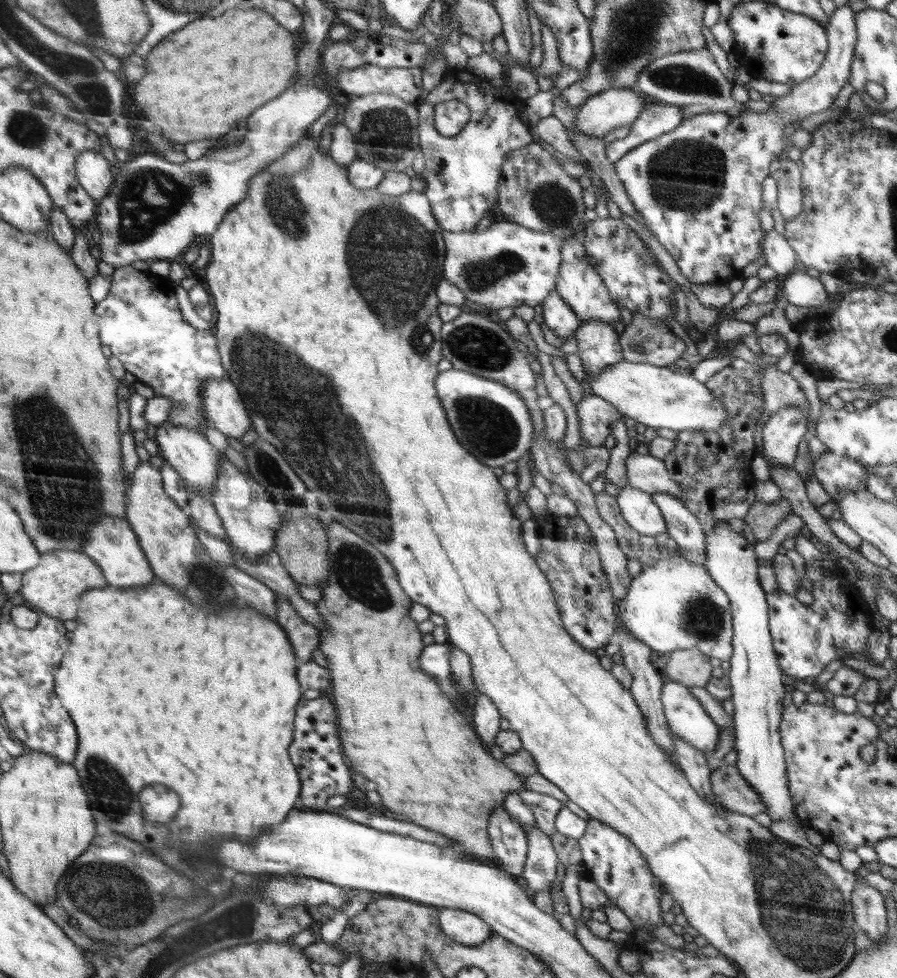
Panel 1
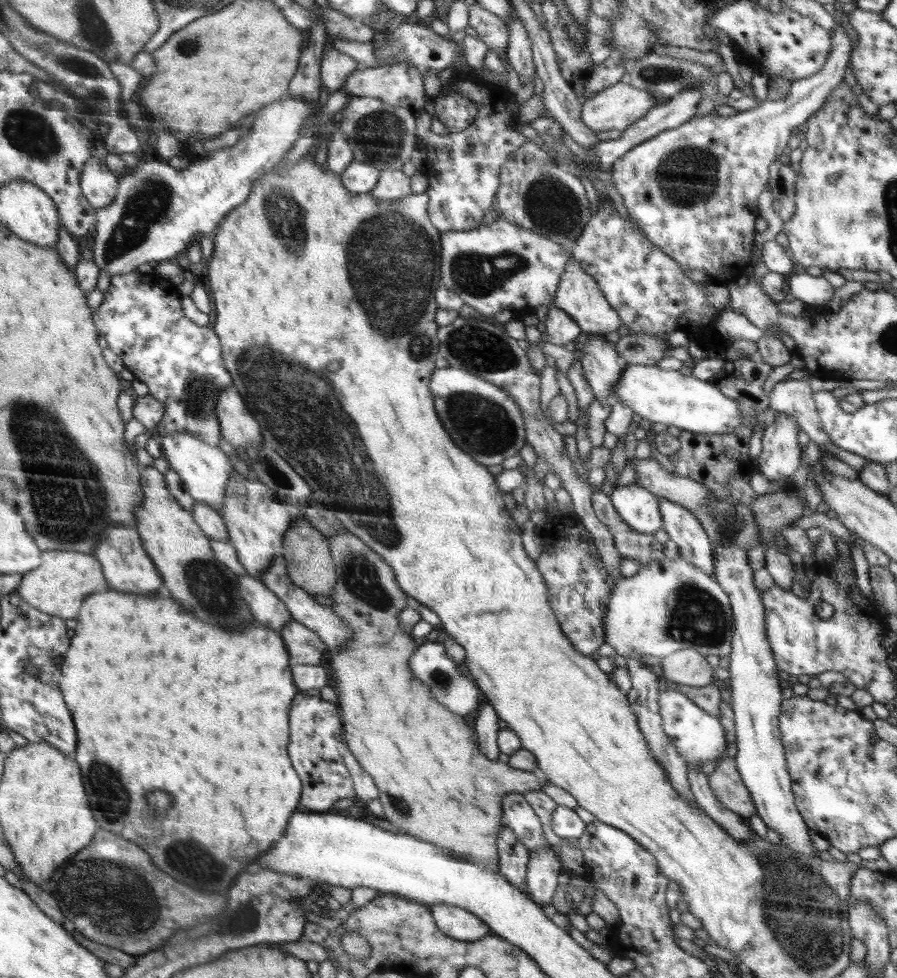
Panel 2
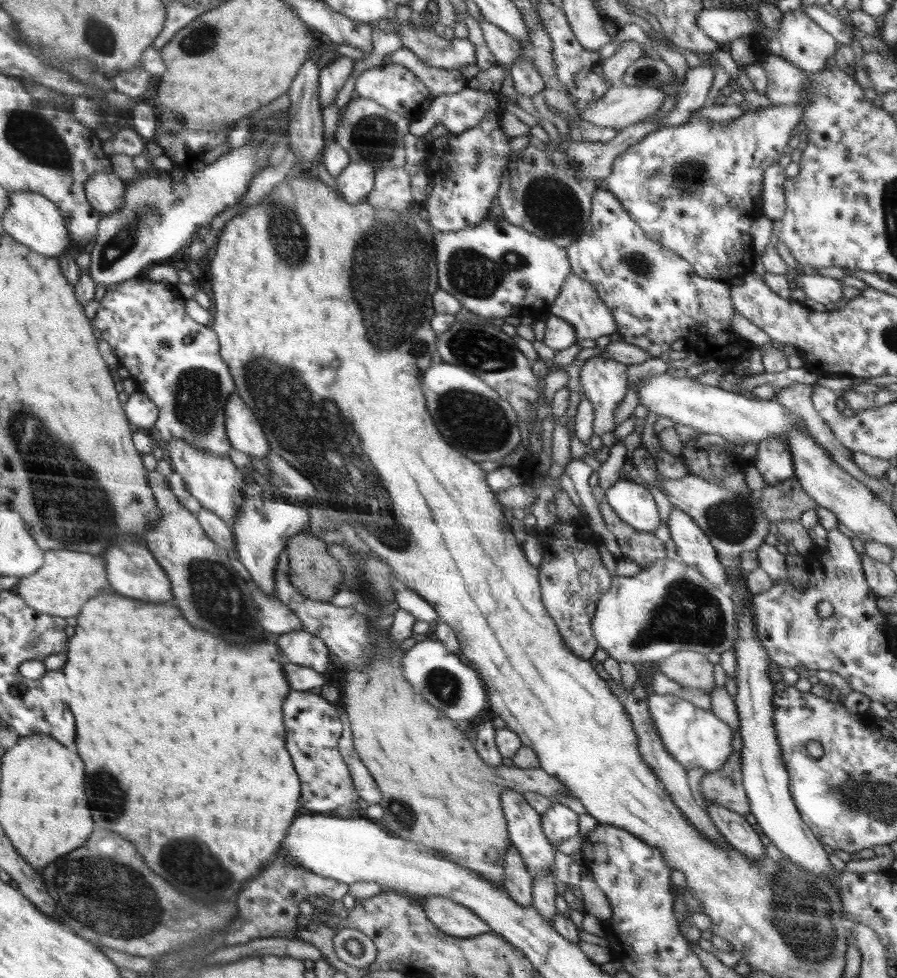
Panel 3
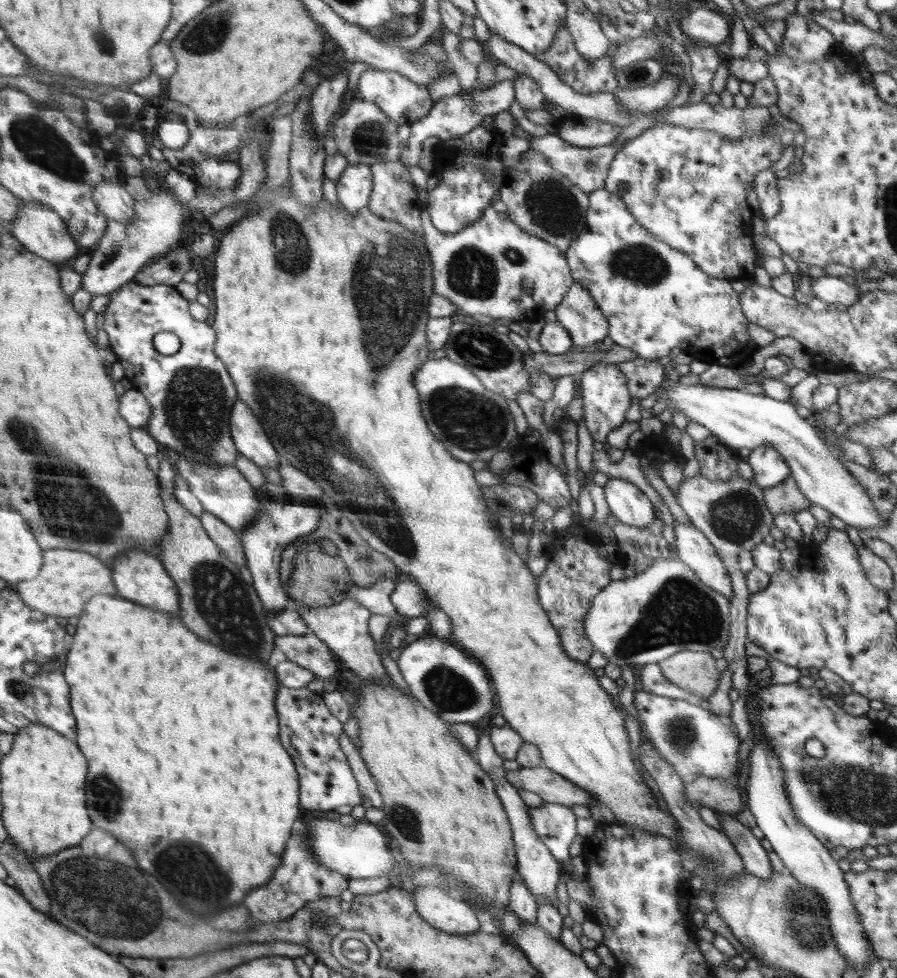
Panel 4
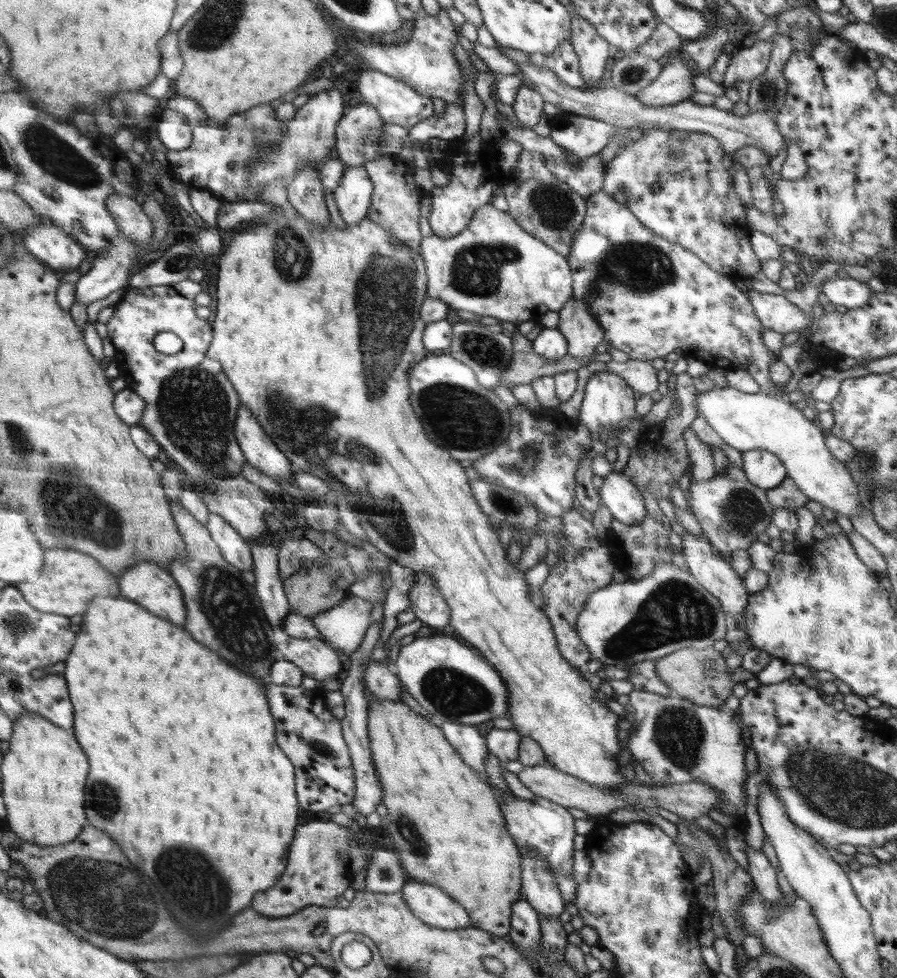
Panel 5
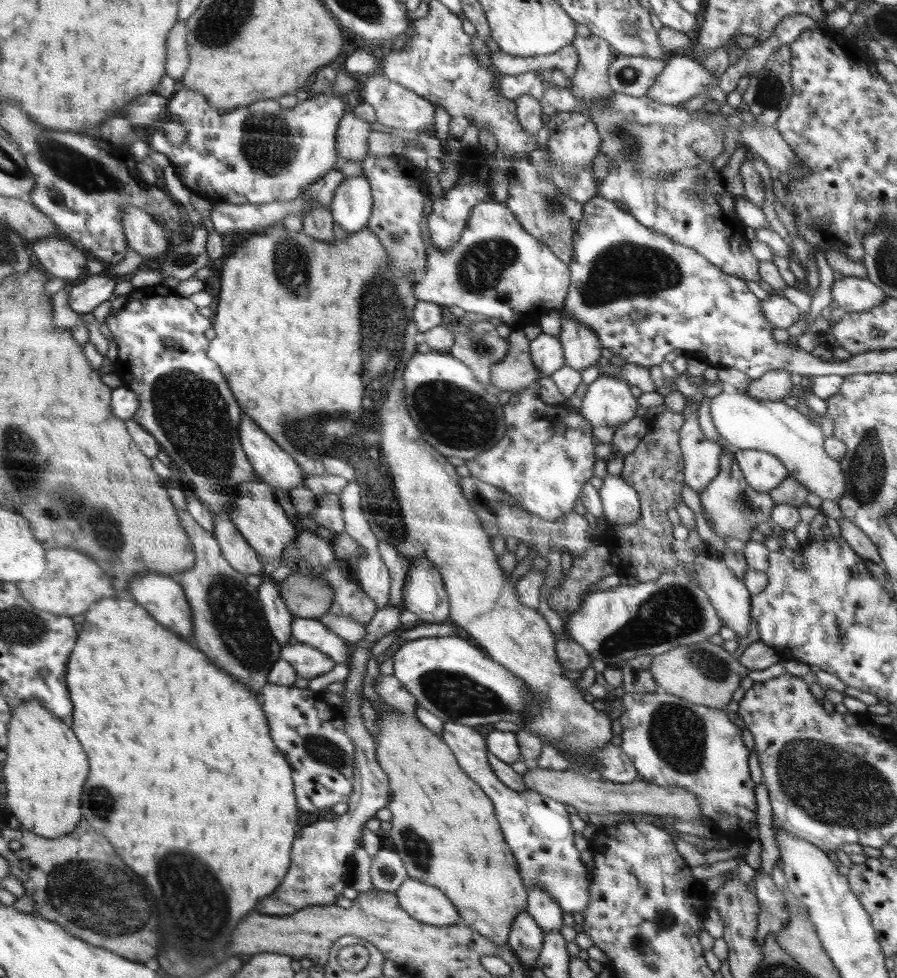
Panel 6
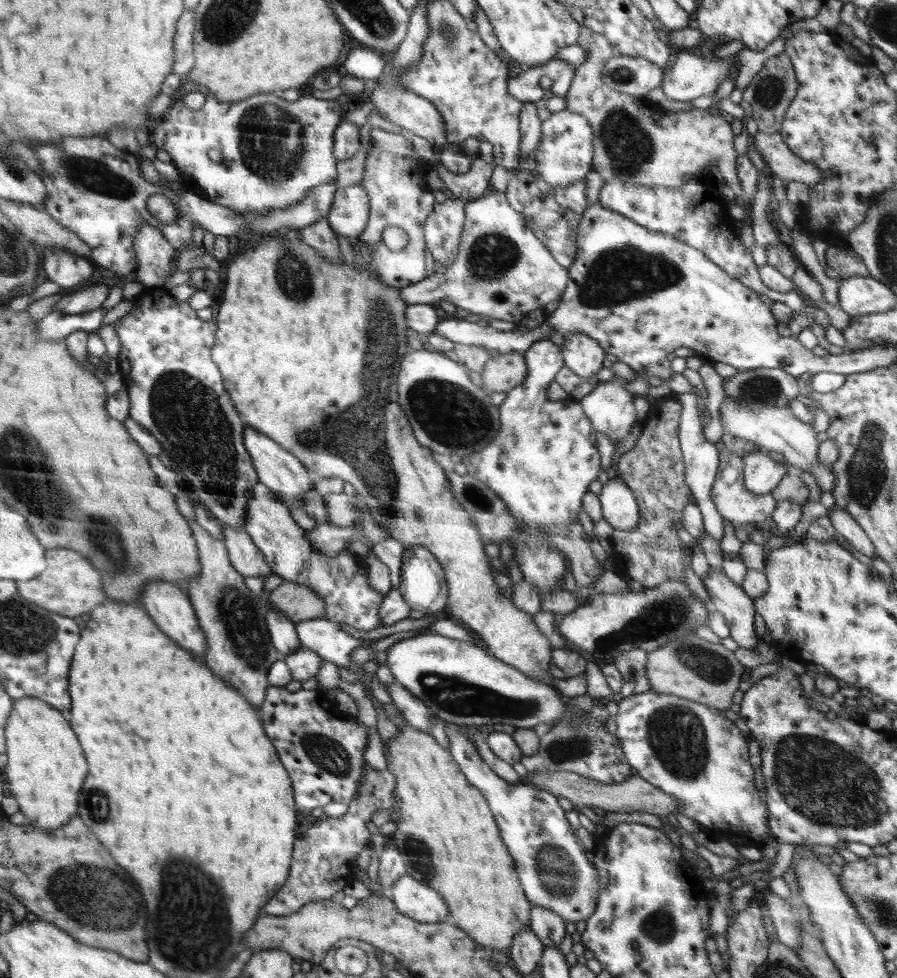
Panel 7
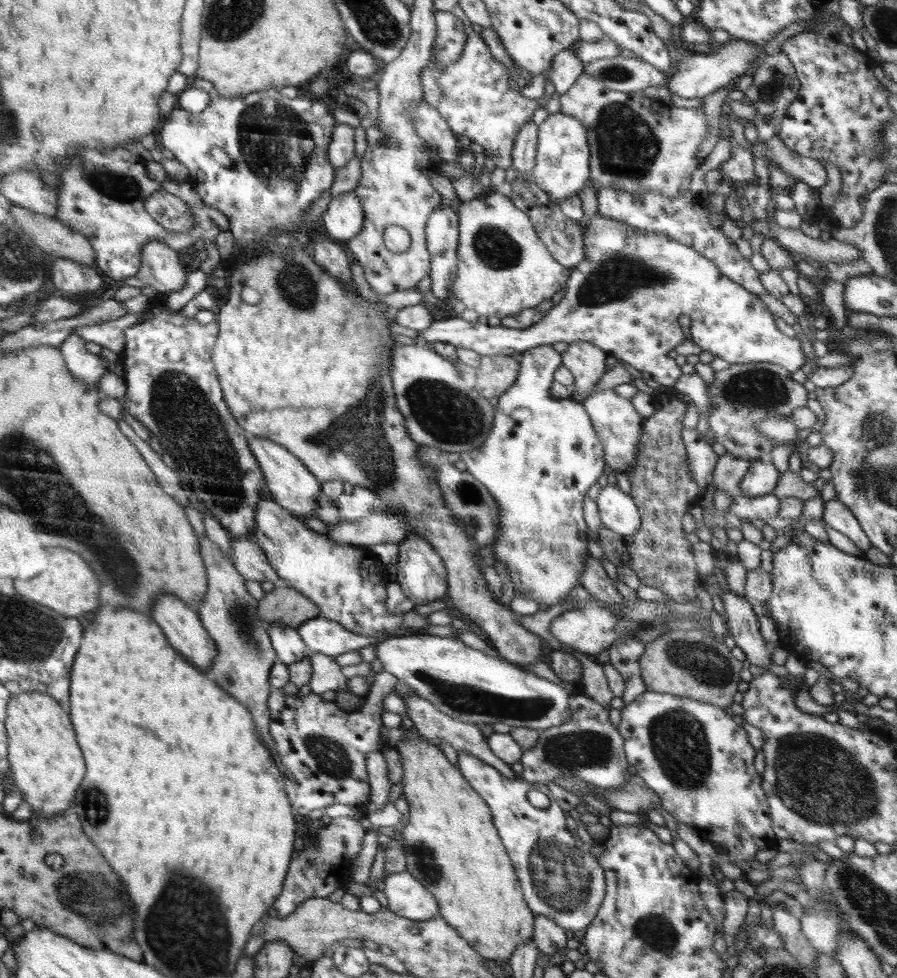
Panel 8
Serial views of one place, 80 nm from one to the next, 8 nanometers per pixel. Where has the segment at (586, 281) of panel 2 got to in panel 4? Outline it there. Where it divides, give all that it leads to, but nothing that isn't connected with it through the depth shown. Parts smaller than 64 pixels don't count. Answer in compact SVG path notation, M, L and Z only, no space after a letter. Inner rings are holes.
M573 282L564 300L553 310L557 321L567 330L573 346L600 344L608 334L608 321L580 282Z

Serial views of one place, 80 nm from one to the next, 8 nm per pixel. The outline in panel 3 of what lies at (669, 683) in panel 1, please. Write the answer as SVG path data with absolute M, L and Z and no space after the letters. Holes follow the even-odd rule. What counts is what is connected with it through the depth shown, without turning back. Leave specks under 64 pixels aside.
M651 694L647 705L664 748L687 771L704 768L707 772L714 772L722 768L733 753L733 730L710 709L700 708L675 694Z

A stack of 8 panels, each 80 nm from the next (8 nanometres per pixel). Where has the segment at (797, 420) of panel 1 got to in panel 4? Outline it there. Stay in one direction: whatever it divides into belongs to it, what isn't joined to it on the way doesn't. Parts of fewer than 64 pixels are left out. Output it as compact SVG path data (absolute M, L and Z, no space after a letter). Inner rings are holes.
M774 447L752 449L748 465L754 471L754 480L761 489L775 487L790 477L790 469Z

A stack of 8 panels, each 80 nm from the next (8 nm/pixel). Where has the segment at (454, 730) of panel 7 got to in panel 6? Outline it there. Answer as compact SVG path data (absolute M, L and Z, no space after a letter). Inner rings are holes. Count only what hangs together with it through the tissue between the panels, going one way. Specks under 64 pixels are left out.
M448 721L444 723L441 737L456 757L460 768L463 768L463 771L492 801L495 817L498 819L505 841L512 849L512 854L520 867L520 877L525 889L542 887L550 897L556 899L556 903L566 914L584 912L588 907L590 896L588 885L591 876L574 845L576 831L572 829L566 804L530 789L516 792L508 788L488 764L485 739L475 727Z

